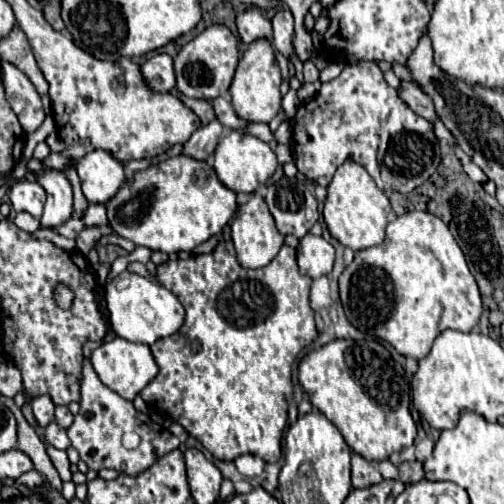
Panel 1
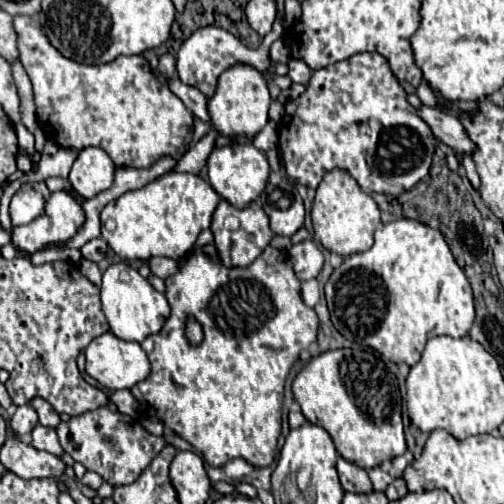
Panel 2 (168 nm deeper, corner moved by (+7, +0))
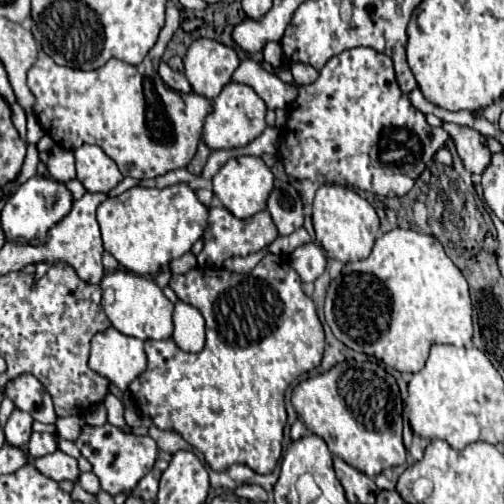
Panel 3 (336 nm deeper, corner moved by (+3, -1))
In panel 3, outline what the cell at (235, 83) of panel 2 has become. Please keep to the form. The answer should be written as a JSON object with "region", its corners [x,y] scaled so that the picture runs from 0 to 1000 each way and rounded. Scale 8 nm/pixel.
{"region":[[[454,161],[419,208],[423,208],[423,216],[419,216],[415,232],[407,236],[407,260],[403,260],[403,280],[411,284],[411,292],[419,300],[482,292],[482,288],[498,284],[506,272],[514,272],[530,252],[530,244],[526,244],[530,208],[506,185],[506,177],[494,169]]]}

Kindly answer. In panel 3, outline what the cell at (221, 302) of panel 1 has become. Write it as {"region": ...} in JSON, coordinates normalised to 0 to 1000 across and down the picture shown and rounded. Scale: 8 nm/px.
{"region":[[[530,502],[502,538],[494,542],[462,542],[462,538],[450,538],[450,534],[379,534],[375,542],[367,546],[343,546],[339,558],[335,558],[335,569],[347,577],[347,585],[391,609],[399,617],[399,625],[407,629],[407,641],[411,641],[411,681],[403,688],[403,696],[395,704],[371,704],[367,696],[359,696],[351,688],[351,681],[343,677],[343,669],[335,673],[319,673],[319,677],[288,677],[288,700],[292,700],[292,736],[280,740],[256,768],[260,784],[264,784],[264,800],[268,808],[280,815],[284,827],[296,827],[315,851],[343,851],[351,859],[359,859],[359,867],[367,867],[367,875],[375,875],[391,895],[403,899],[411,923],[423,931],[423,935],[446,935],[454,931],[458,923],[466,919],[482,919],[490,927],[498,927],[502,935],[510,938],[538,938],[550,923],[550,915],[556,915],[560,907],[560,879],[562,879],[562,851],[569,841],[569,819],[565,819],[565,776],[573,768],[573,760],[597,744],[597,740],[609,740],[617,732],[625,732],[633,720],[637,720],[637,708],[641,708],[641,685],[645,685],[645,669],[641,669],[641,649],[637,649],[637,637],[629,629],[629,617],[625,617],[625,605],[621,597],[601,581],[597,573],[597,554],[589,550],[589,538],[573,526],[573,514],[565,506],[542,506],[542,502]]]}

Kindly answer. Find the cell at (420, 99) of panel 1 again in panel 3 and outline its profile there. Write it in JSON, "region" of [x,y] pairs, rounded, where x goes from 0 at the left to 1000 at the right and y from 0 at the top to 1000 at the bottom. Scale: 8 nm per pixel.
{"region":[[[879,244],[879,256],[903,280],[907,304],[923,335],[938,347],[954,347],[970,331],[970,319],[974,319],[974,300],[962,288],[962,272],[935,252],[919,252],[903,244]]]}

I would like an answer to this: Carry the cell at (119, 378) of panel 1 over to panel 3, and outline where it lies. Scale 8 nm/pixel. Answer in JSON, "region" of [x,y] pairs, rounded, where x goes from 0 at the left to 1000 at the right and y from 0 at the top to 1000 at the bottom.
{"region":[[[216,649],[181,673],[177,728],[212,748],[240,776],[252,776],[256,764],[292,732],[284,677]]]}

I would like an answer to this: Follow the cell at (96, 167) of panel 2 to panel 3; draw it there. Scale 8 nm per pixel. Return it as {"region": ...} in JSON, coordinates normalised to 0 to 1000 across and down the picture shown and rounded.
{"region":[[[192,288],[149,296],[153,355],[177,383],[216,383],[244,355],[228,319]]]}

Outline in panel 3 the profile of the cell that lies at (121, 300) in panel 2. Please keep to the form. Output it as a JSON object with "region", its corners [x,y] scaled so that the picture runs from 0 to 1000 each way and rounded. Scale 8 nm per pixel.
{"region":[[[232,534],[208,542],[200,558],[204,593],[200,605],[220,637],[220,645],[256,669],[272,669],[280,677],[292,673],[327,673],[343,661],[343,601],[323,585],[304,554],[268,546],[252,534]]]}

